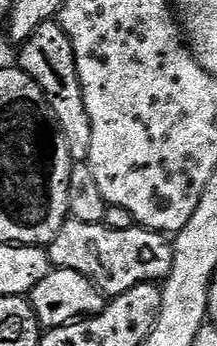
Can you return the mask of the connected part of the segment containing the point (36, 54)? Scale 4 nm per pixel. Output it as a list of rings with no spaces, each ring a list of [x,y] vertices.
[[[58,21],[37,25],[33,37],[22,43],[18,51],[17,66],[20,71],[33,77],[41,93],[45,93],[45,101],[49,101],[49,109],[53,109],[65,133],[65,141],[69,141],[72,164],[85,163],[89,157],[89,145],[93,145],[93,129],[89,125],[89,113],[85,109],[85,97],[81,89],[81,77],[77,73],[77,61],[73,57],[73,45],[65,29],[61,29]]]

